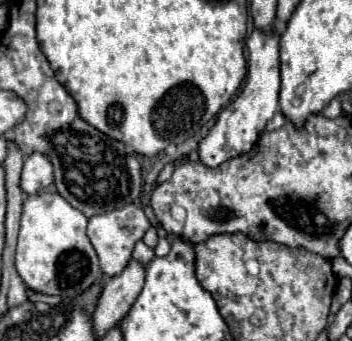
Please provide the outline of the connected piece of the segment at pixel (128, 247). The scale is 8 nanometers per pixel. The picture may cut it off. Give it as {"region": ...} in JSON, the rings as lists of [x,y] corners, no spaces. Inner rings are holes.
{"region":[[[126,204],[112,212],[96,214],[92,218],[88,218],[88,238],[100,258],[100,268],[106,276],[116,276],[118,272],[122,272],[122,268],[126,268],[126,264],[132,258],[134,244],[138,240],[142,240],[142,236],[146,234],[148,228],[150,228],[150,220],[146,218],[144,210],[134,204]]]}

